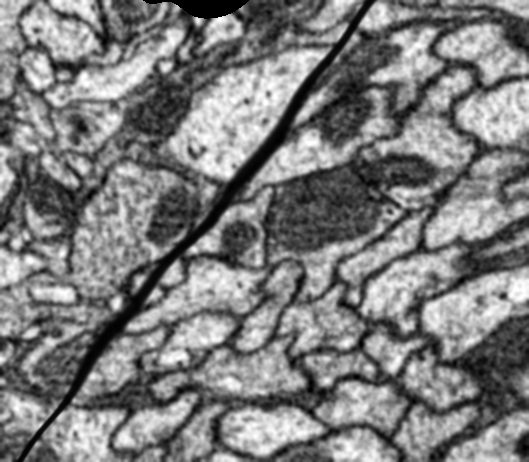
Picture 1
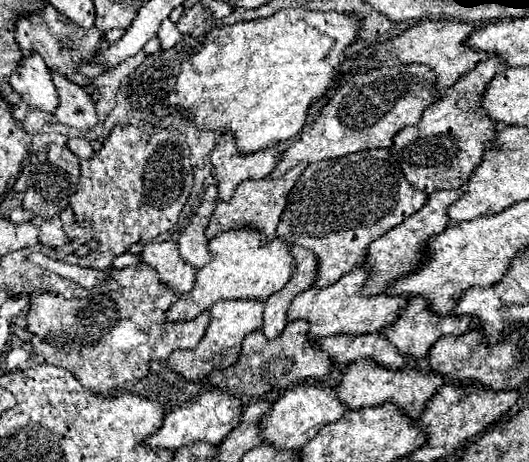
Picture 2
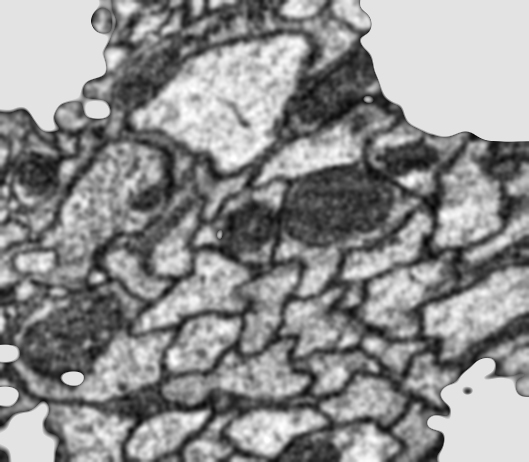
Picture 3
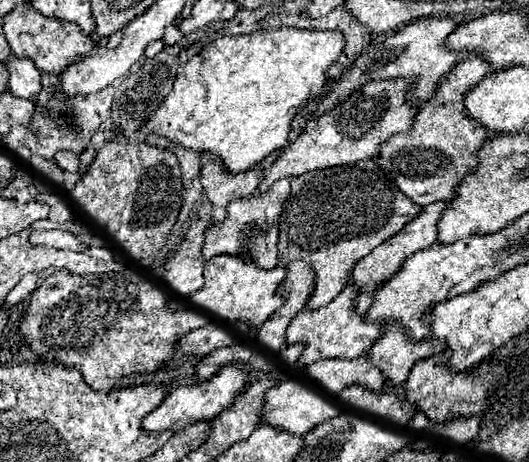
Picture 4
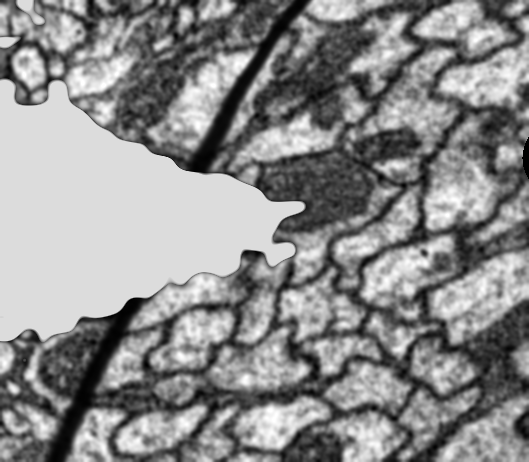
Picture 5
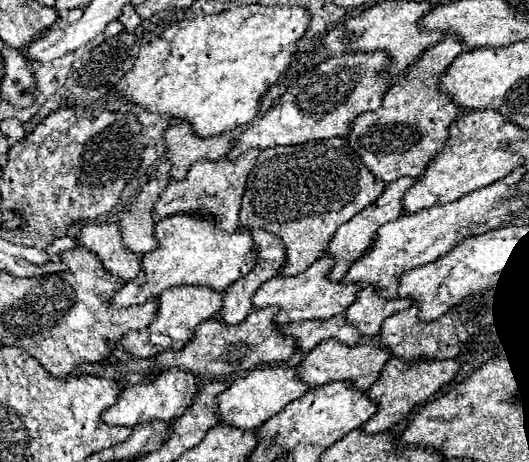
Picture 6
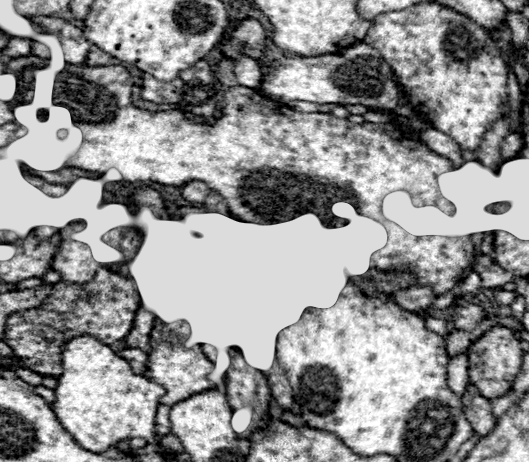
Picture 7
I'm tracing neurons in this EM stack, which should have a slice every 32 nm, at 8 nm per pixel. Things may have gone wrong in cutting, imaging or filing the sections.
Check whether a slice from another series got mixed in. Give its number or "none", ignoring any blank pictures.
7

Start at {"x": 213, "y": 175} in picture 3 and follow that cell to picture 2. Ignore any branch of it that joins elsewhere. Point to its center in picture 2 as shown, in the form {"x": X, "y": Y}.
{"x": 231, "y": 168}

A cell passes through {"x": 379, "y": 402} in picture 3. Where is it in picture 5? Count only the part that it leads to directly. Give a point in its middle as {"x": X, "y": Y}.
{"x": 385, "y": 386}

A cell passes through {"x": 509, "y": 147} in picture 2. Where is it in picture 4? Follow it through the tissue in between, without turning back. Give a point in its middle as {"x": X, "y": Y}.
{"x": 501, "y": 191}

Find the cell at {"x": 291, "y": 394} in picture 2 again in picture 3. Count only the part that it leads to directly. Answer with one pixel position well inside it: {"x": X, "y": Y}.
{"x": 265, "y": 432}

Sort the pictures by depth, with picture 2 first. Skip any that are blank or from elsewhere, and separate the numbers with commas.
2, 6, 4, 1, 5, 3

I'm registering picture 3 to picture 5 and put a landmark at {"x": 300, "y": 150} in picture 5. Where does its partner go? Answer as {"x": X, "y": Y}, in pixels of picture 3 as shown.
{"x": 330, "y": 161}

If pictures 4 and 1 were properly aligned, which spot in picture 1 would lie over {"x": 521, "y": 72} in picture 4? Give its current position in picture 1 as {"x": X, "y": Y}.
{"x": 515, "y": 84}

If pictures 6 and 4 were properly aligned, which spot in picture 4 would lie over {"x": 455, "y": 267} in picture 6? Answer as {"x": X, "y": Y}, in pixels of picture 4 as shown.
{"x": 498, "y": 302}

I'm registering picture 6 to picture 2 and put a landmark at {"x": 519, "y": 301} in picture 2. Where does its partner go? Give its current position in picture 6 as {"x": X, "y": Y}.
{"x": 457, "y": 275}

